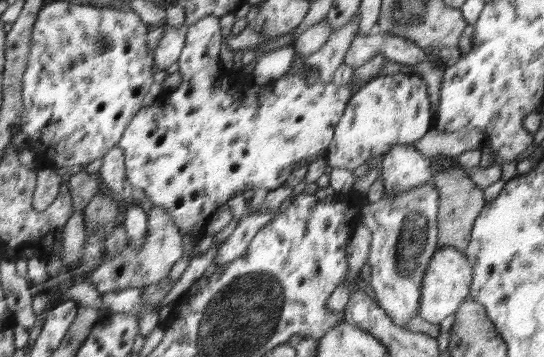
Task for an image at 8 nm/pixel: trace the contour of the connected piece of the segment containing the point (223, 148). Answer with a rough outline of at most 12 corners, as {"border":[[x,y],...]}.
{"border":[[219,17],[117,144],[182,236],[327,154],[353,98],[287,71],[219,86]]}

